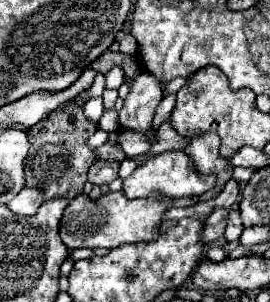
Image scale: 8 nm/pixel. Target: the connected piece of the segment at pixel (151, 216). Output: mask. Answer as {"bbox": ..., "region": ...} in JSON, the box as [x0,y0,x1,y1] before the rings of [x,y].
{"bbox":[61,191,173,251],"region":[[[121,191],[101,195],[97,201],[89,199],[89,195],[75,197],[61,219],[61,239],[63,243],[73,251],[81,247],[89,249],[113,249],[121,243],[141,243],[151,241],[155,235],[159,235],[159,223],[165,217],[165,211],[169,211],[173,205],[173,199],[163,199],[163,195],[149,195],[143,199],[129,201]]]}

